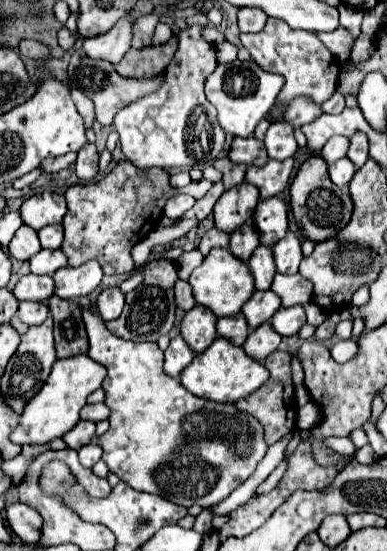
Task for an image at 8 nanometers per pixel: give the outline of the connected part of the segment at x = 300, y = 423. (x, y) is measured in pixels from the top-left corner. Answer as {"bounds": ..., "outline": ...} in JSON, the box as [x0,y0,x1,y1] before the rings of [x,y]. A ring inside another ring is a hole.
{"bounds":[297,402,321,430],"outline":[[[309,402],[303,408],[299,408],[299,412],[297,412],[297,428],[299,430],[313,428],[313,424],[317,424],[317,420],[321,420],[321,412],[319,412],[317,404]]]}

